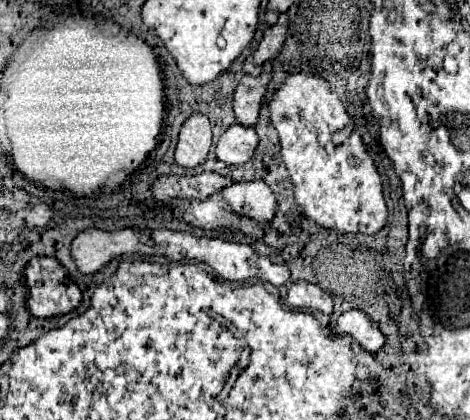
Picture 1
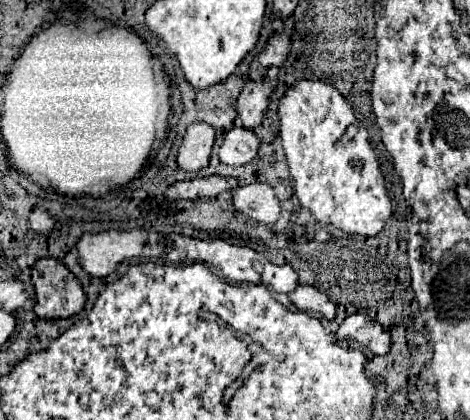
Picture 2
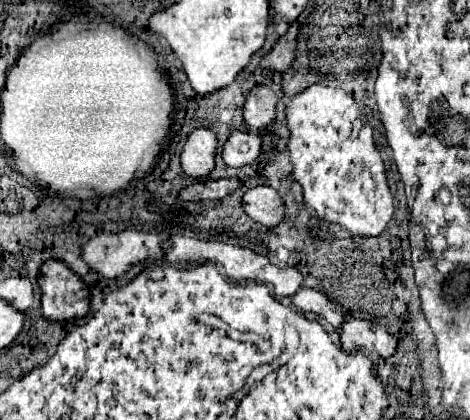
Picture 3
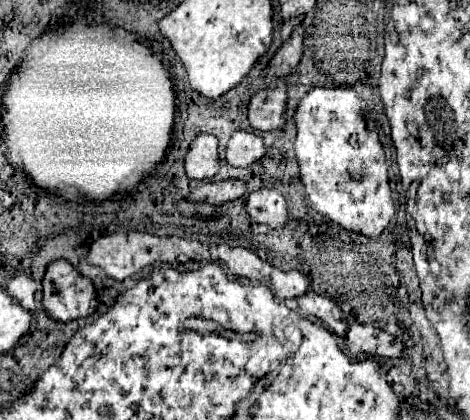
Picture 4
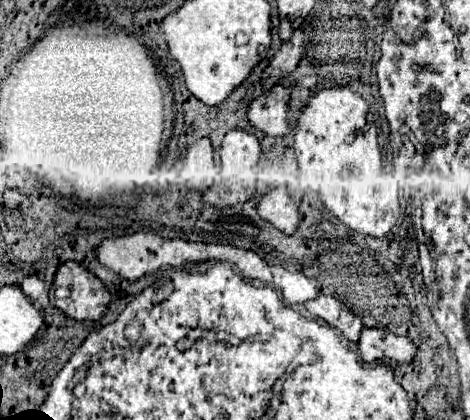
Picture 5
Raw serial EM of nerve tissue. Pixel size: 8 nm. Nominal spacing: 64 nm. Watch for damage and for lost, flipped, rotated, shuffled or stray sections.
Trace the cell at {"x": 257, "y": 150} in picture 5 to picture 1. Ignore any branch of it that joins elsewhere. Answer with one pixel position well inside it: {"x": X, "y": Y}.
{"x": 238, "y": 143}

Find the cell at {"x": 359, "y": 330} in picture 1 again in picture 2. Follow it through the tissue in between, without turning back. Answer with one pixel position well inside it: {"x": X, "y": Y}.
{"x": 358, "y": 327}

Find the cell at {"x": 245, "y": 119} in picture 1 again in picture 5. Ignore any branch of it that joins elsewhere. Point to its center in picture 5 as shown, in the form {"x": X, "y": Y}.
{"x": 271, "y": 115}

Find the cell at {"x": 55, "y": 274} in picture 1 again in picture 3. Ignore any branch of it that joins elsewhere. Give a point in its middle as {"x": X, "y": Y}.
{"x": 66, "y": 297}

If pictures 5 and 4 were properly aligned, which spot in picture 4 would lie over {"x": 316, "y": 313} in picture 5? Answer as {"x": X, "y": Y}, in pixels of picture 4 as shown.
{"x": 310, "y": 313}

